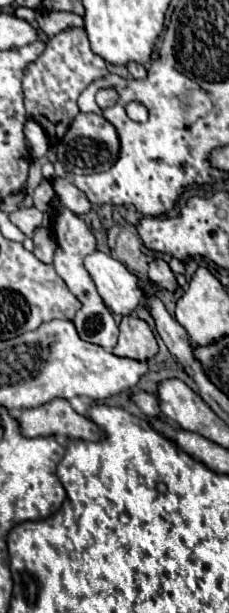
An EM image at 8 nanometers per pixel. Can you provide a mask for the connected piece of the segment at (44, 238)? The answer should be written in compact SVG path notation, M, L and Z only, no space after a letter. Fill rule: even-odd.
M36 227L34 229L34 255L42 261L42 263L52 263L52 257L54 257L54 251L56 251L56 241L52 237L52 233L44 227Z

